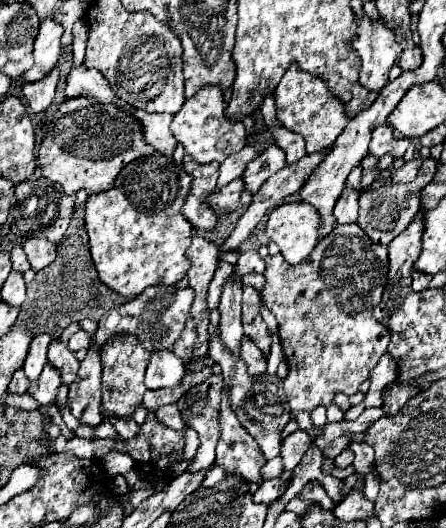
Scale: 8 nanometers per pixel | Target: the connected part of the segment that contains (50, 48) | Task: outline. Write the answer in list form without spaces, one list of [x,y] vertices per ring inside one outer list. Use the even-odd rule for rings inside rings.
[[[51,18],[41,20],[39,34],[35,38],[35,50],[33,50],[35,64],[27,74],[23,74],[21,82],[37,82],[55,68],[55,64],[61,56],[61,44],[59,44],[61,34],[63,34],[63,30],[61,30],[61,26],[57,26],[57,22],[53,22]]]

